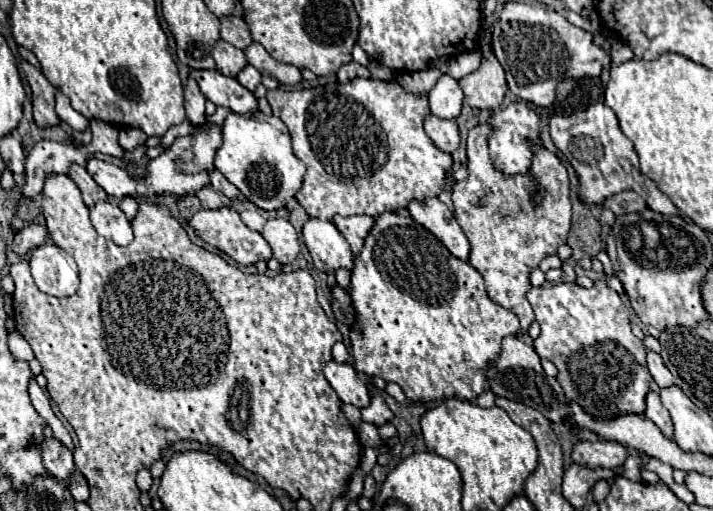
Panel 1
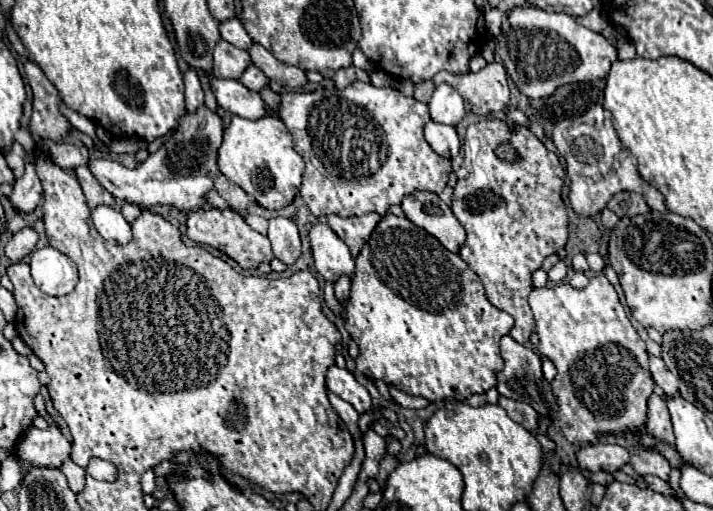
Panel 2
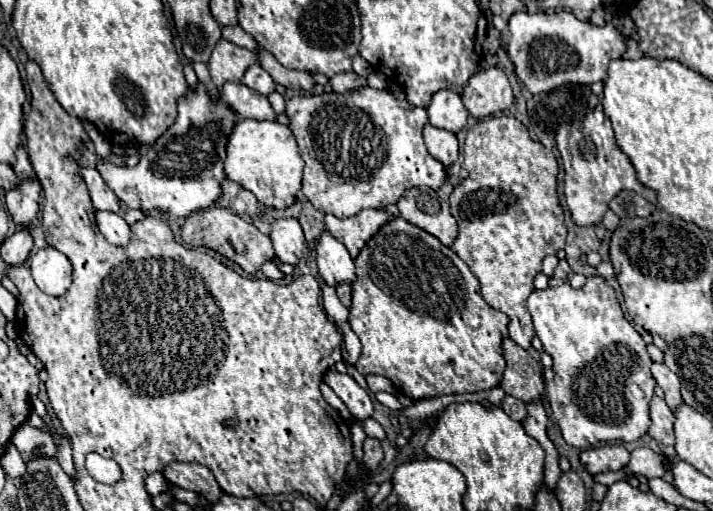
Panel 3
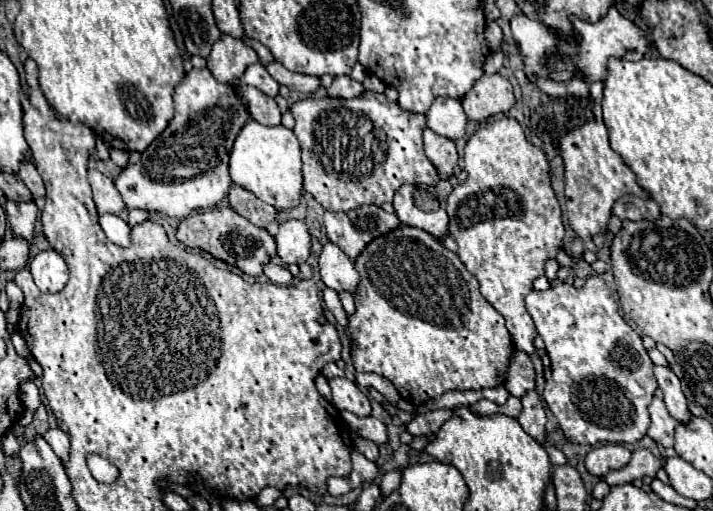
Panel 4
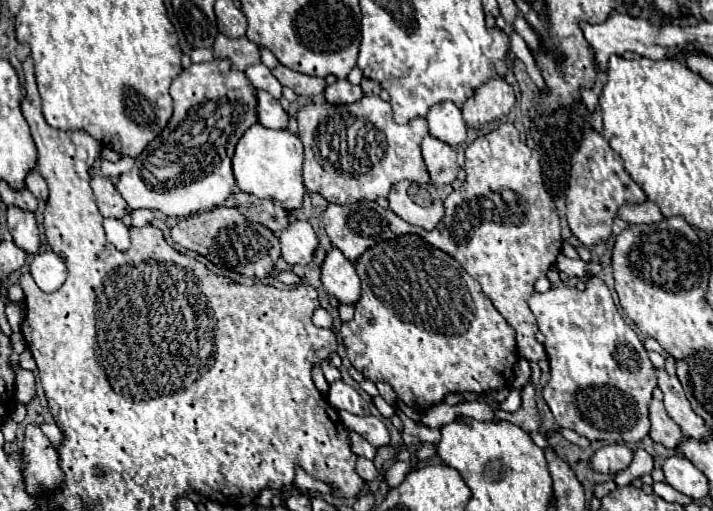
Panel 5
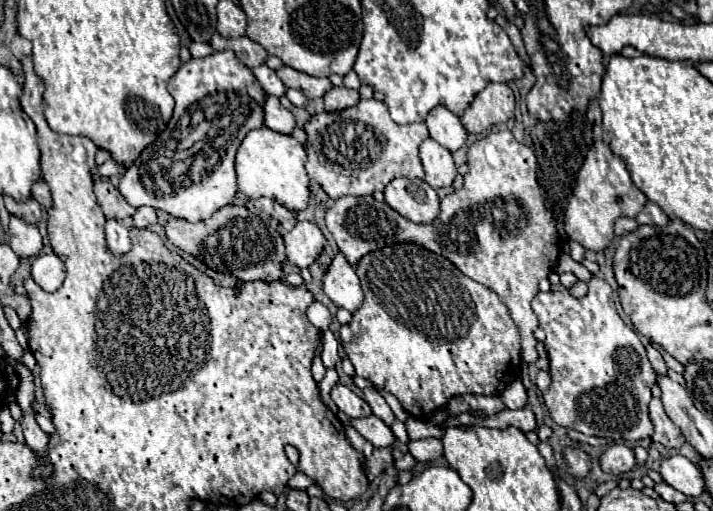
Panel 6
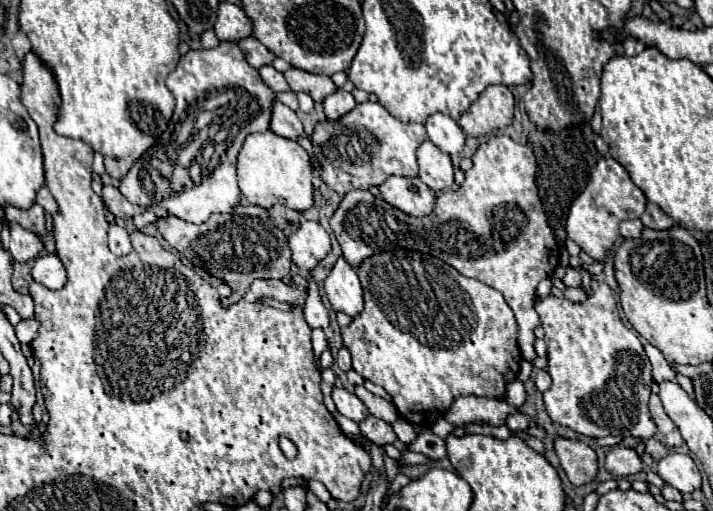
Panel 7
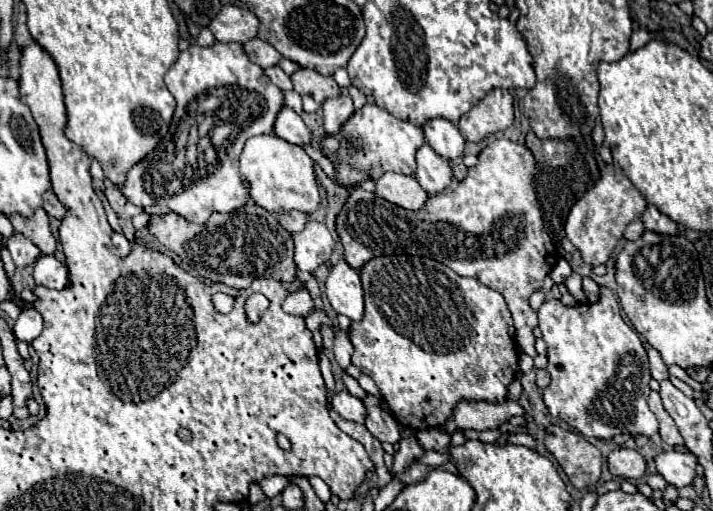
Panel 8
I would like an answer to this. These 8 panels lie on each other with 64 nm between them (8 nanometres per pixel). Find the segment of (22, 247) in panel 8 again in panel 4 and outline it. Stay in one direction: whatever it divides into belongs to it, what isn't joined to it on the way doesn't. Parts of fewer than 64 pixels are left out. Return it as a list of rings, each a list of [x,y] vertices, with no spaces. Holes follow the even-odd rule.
[[[6,200],[6,214],[8,214],[8,224],[12,226],[16,236],[26,238],[32,242],[34,236],[34,222],[36,222],[36,202],[34,200]]]

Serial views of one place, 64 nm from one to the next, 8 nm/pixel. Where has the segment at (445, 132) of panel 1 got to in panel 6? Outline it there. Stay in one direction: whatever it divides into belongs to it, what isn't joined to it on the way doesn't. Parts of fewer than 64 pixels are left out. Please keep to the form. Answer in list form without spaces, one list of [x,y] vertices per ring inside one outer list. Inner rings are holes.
[[[426,138],[420,144],[420,158],[422,166],[426,172],[426,182],[432,188],[442,188],[442,186],[452,186],[456,178],[456,164],[452,158],[452,152],[444,146],[440,146],[436,140]]]

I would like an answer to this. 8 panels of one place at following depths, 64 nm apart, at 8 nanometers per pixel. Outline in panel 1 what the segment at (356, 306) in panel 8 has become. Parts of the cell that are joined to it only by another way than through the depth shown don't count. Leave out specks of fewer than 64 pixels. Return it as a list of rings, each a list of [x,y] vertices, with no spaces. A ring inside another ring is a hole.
[[[310,218],[302,228],[304,244],[314,260],[314,268],[322,272],[334,272],[338,268],[352,268],[352,252],[340,230],[326,220]]]

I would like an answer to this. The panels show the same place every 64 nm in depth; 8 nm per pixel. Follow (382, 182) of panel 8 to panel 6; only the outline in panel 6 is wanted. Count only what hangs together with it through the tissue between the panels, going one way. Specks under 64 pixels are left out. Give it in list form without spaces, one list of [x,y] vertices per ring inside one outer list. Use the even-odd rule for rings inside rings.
[[[396,178],[384,190],[386,204],[416,224],[432,224],[440,214],[440,200],[424,180]]]

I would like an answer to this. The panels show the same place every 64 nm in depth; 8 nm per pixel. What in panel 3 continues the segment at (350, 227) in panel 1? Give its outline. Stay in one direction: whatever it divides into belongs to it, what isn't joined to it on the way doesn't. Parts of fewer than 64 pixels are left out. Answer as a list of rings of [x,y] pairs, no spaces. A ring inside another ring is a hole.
[[[368,208],[356,216],[350,216],[350,218],[336,218],[334,214],[326,214],[326,218],[324,218],[326,230],[348,248],[352,258],[358,256],[362,246],[388,220],[390,220],[390,216],[384,210],[374,210],[374,208]]]

